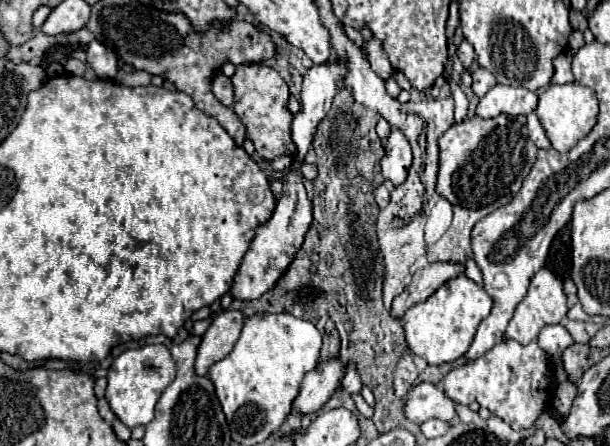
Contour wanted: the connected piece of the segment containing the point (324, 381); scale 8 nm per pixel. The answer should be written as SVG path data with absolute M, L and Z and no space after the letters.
M332 357L328 361L318 363L318 367L304 377L300 395L294 399L294 409L298 409L300 413L314 413L322 409L324 403L338 389L342 377L344 377L342 359Z

